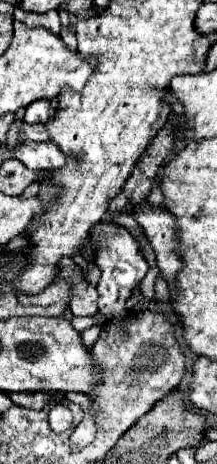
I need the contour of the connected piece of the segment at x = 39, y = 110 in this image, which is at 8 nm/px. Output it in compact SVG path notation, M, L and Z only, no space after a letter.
M39 100L39 102L31 102L27 106L27 112L25 112L25 122L29 124L37 124L37 122L51 122L55 116L55 108L51 106L49 100Z

